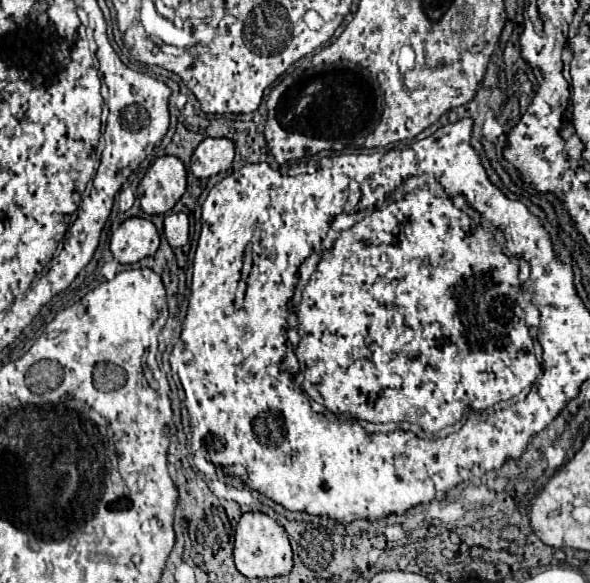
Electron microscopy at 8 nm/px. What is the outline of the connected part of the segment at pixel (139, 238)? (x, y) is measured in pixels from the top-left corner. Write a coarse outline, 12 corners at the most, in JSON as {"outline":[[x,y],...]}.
{"outline":[[131,217],[111,235],[119,263],[137,263],[159,247],[157,227]]}

